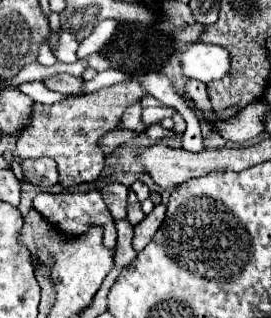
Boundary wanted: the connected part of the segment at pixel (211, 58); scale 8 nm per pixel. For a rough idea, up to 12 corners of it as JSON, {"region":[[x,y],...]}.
{"region":[[193,43],[181,57],[187,77],[211,83],[229,73],[225,47]]}

